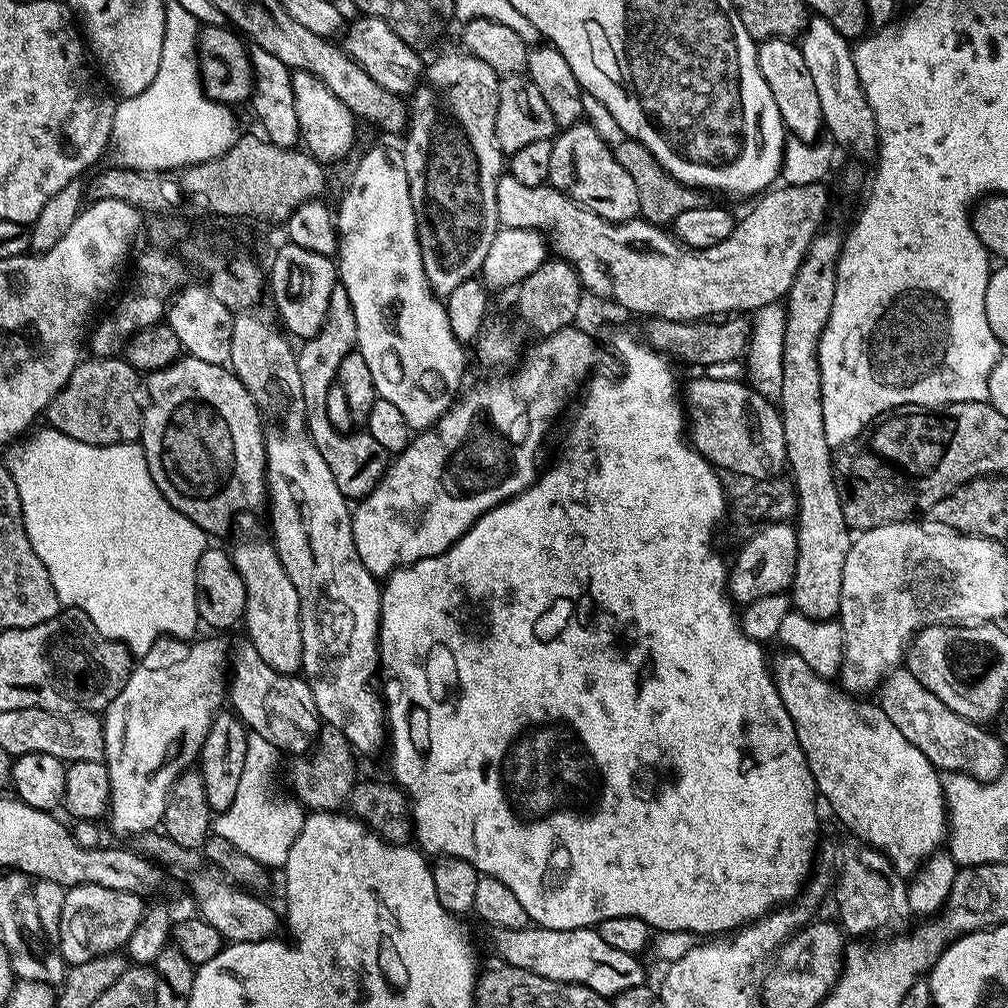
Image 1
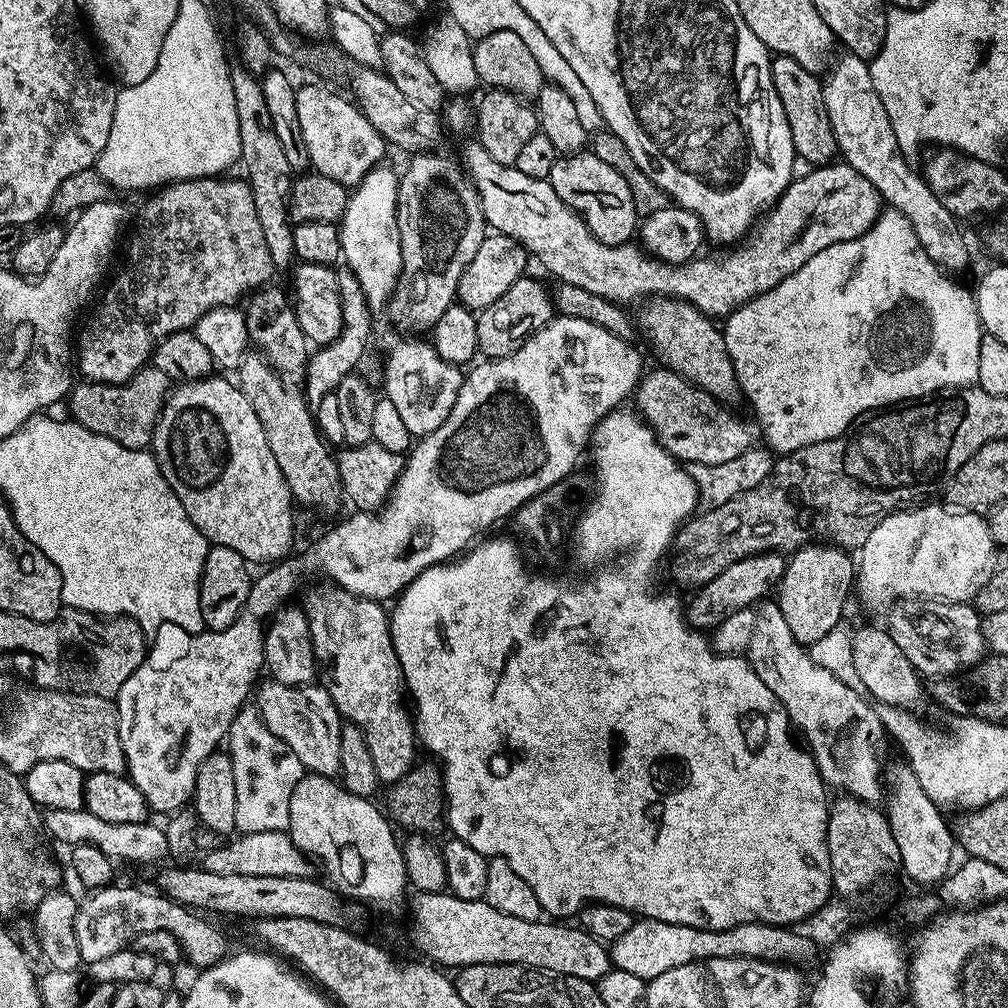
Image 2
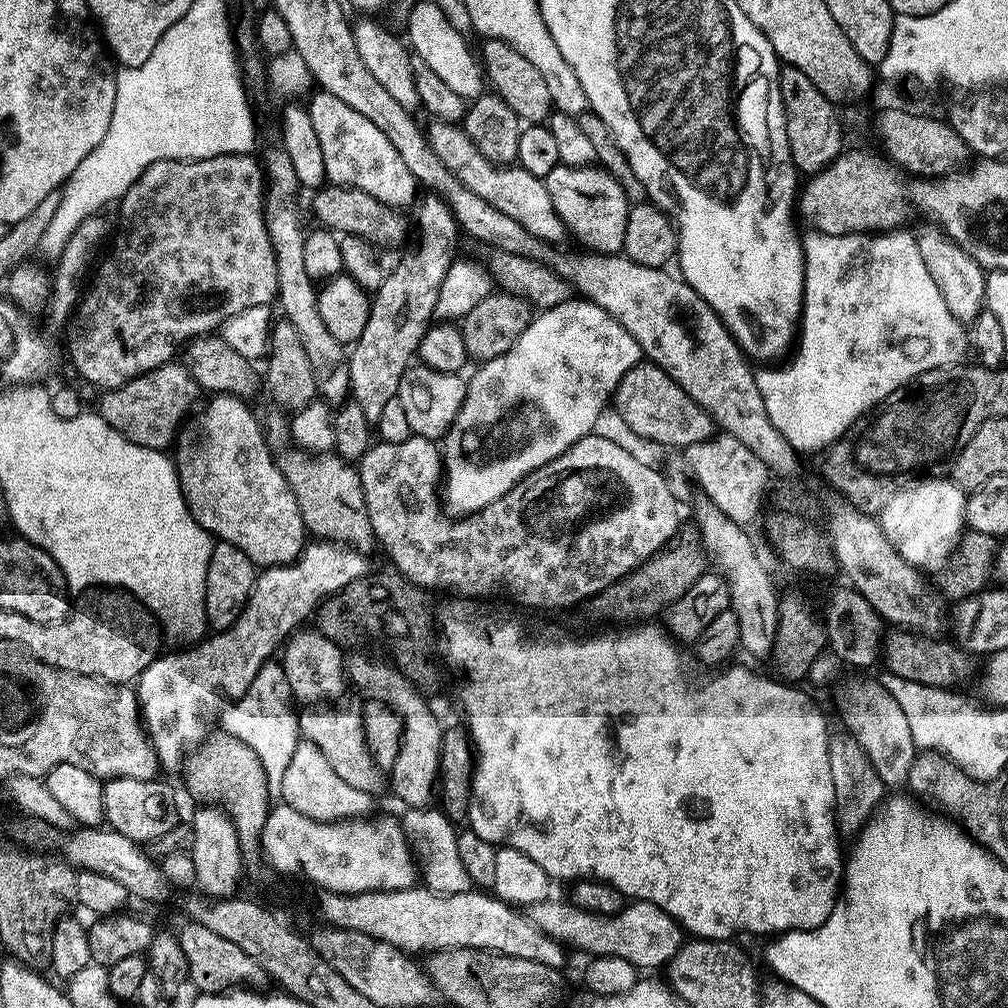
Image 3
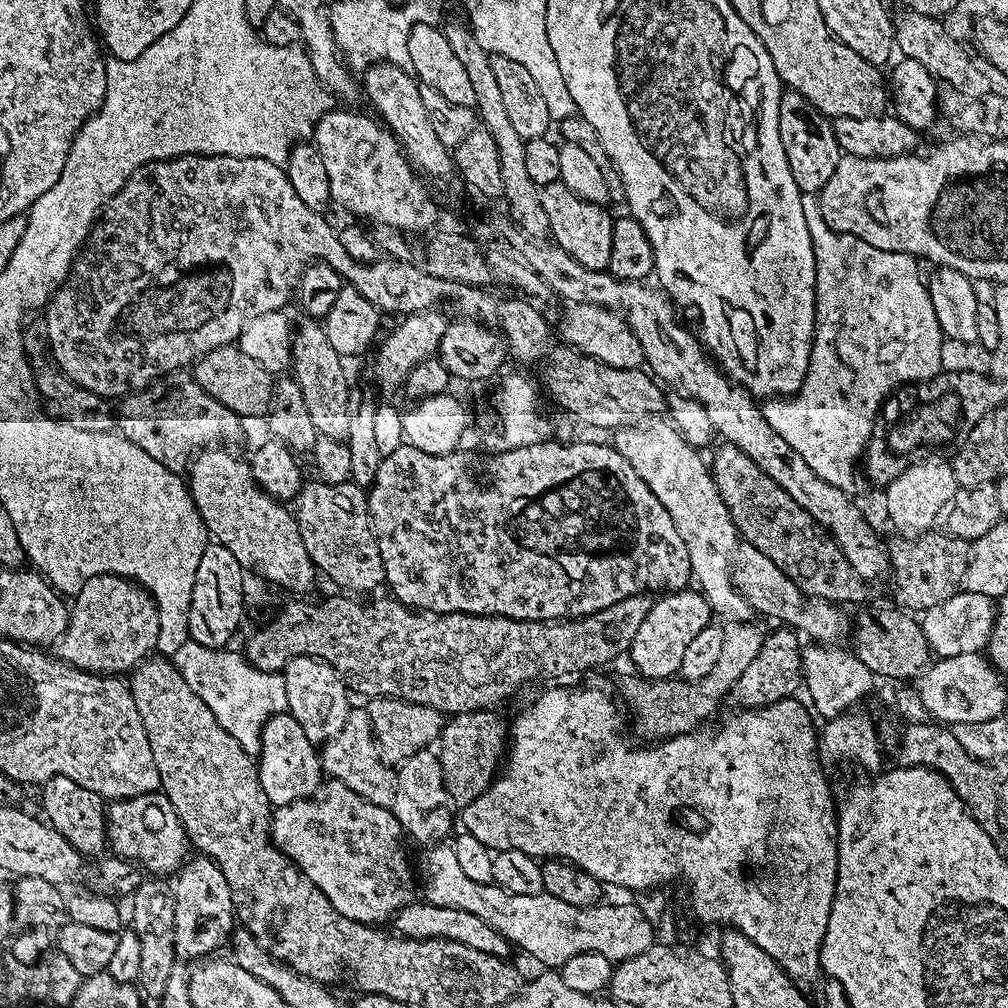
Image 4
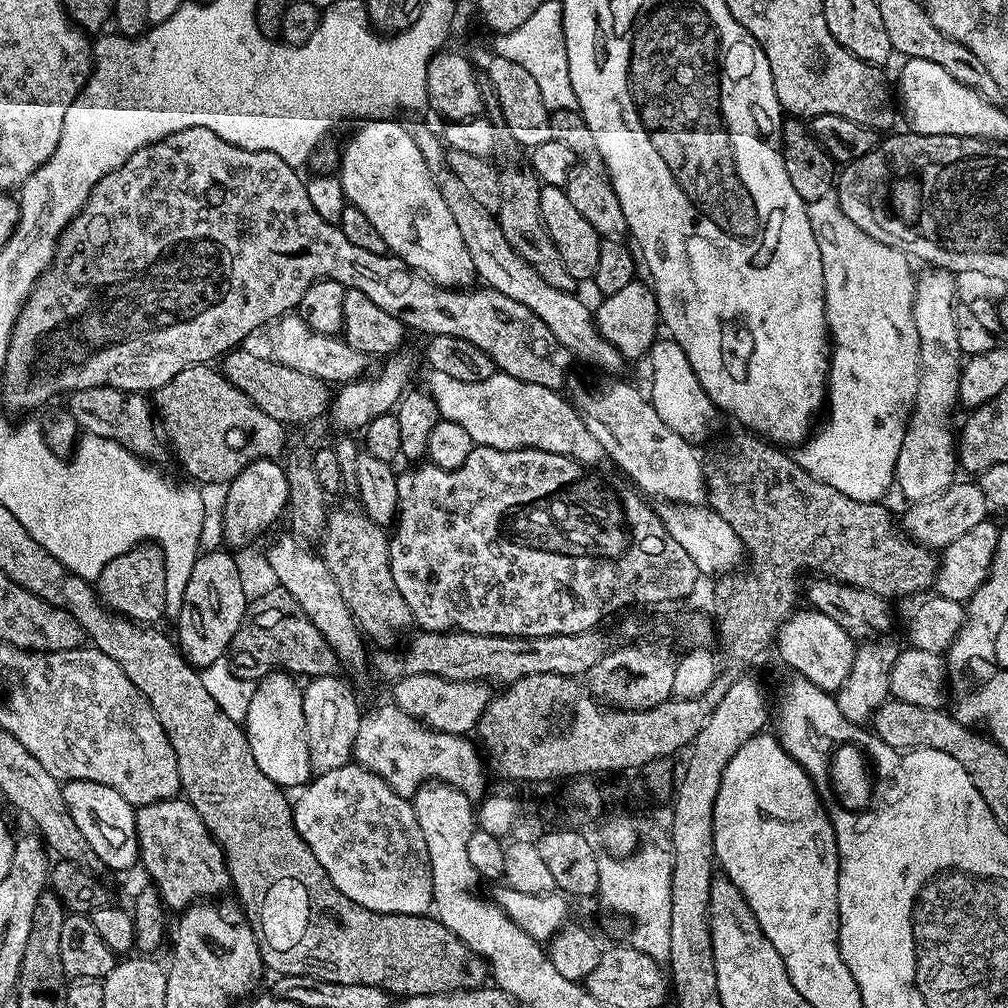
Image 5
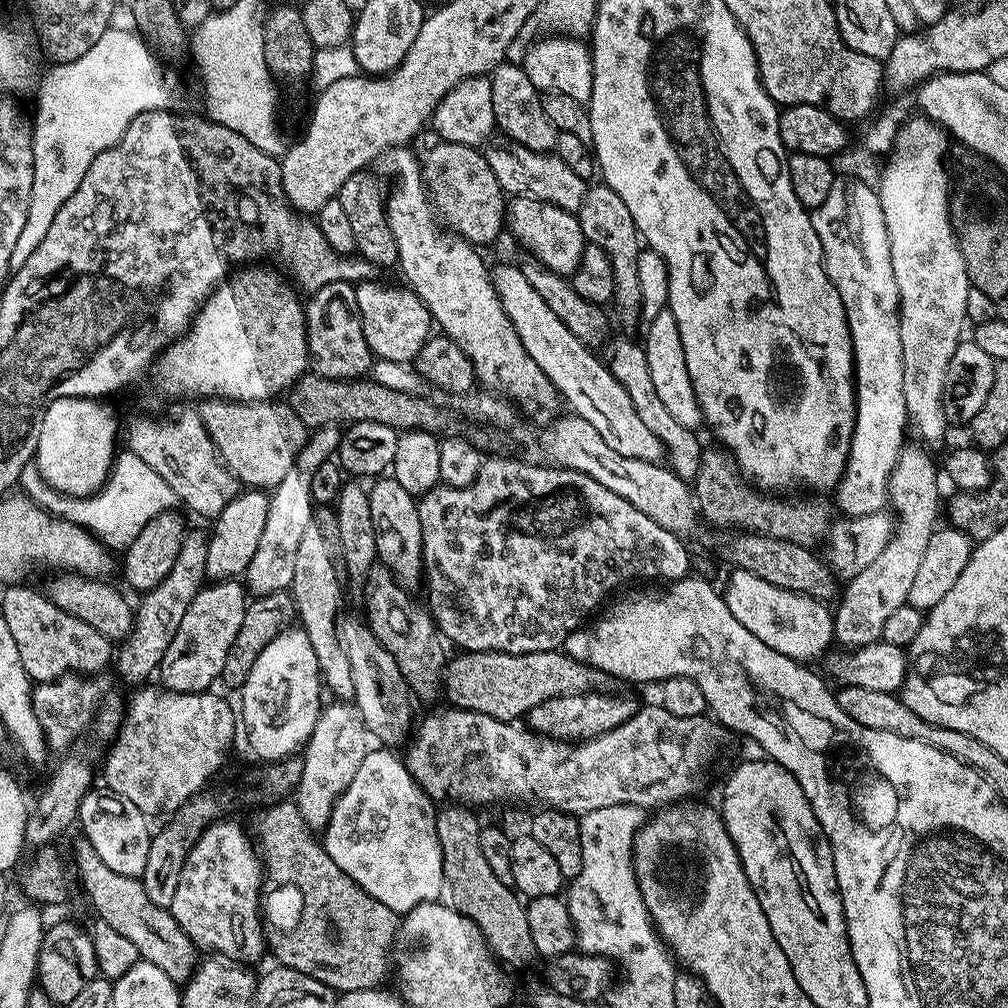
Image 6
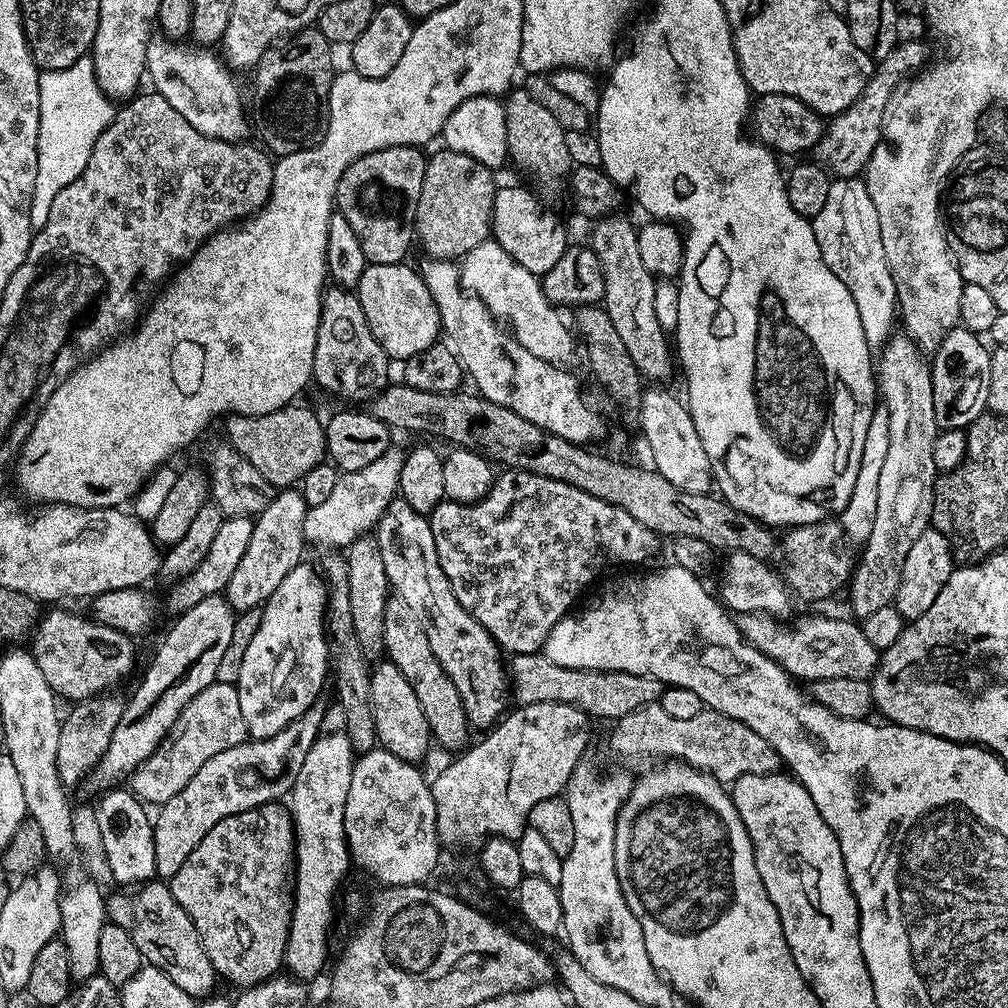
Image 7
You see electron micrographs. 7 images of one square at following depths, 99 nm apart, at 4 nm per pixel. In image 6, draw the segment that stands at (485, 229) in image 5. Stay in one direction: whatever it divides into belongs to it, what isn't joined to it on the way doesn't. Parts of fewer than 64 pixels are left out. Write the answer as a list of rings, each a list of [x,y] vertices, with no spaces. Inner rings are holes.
[[[632,340],[618,341],[613,346],[612,353],[606,356],[606,363],[614,374],[614,378],[618,378],[618,382],[622,382],[622,386],[626,386],[626,390],[638,410],[638,418],[642,418],[642,422],[646,422],[646,426],[663,442],[666,449],[666,460],[671,470],[684,480],[695,481],[700,465],[702,444],[696,441],[697,433],[695,431],[682,426],[666,410],[665,406],[662,406],[662,401],[658,398],[657,391],[654,390],[653,379],[650,378],[650,369],[647,366],[643,343],[636,342],[635,344]]]

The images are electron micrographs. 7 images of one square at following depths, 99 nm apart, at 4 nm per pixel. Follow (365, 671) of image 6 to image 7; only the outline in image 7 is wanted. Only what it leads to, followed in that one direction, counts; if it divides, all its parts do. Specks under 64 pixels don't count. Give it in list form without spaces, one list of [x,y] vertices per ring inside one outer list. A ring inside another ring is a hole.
[[[384,658],[371,669],[372,681],[370,682],[370,702],[374,710],[374,730],[379,747],[384,748],[394,758],[402,758],[407,764],[419,765],[420,760],[428,756],[428,747],[433,747],[432,731],[426,722],[426,714],[422,714],[422,702],[418,702],[418,694],[414,694],[414,686],[406,682],[402,670],[394,666],[391,660]]]

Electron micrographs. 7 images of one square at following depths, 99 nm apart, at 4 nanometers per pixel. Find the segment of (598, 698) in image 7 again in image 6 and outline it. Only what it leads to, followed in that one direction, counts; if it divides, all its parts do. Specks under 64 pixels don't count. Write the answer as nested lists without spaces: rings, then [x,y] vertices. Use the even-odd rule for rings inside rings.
[[[563,650],[554,652],[531,652],[530,654],[506,654],[505,652],[464,652],[447,661],[442,673],[442,692],[449,700],[451,707],[465,712],[481,712],[490,714],[495,720],[519,721],[527,717],[534,706],[559,696],[573,696],[579,692],[590,692],[603,689],[605,673],[593,668],[590,664],[582,664]]]

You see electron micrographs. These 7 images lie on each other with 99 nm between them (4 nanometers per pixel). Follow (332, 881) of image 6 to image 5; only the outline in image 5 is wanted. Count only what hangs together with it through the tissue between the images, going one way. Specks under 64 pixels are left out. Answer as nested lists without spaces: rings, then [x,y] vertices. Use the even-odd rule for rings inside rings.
[[[304,864],[302,871],[306,873],[304,883],[309,891],[309,924],[300,942],[278,948],[270,944],[266,948],[268,952],[264,964],[271,971],[273,968],[273,973],[281,976],[313,976],[326,982],[378,986],[396,998],[485,987],[490,976],[488,963],[481,956],[475,956],[439,920],[428,914],[411,916],[366,910],[358,906],[358,902],[348,900],[346,894],[339,892],[324,872],[312,870],[312,864]]]

